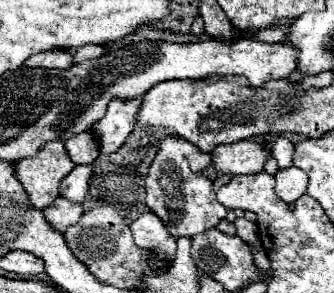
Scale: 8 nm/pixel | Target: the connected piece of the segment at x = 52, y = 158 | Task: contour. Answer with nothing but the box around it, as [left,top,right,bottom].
[16,140,72,210]

